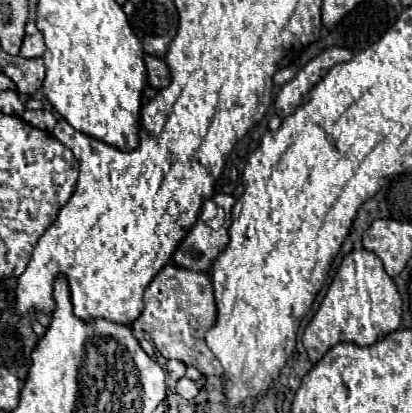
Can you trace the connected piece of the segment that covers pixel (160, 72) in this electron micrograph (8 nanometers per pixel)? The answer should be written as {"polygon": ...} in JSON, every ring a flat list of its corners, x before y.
{"polygon":[[144,56,144,64,146,64,146,74,148,74,148,84,152,88,164,88,170,84,168,78,168,68,164,64,164,60,154,58,154,56]]}

